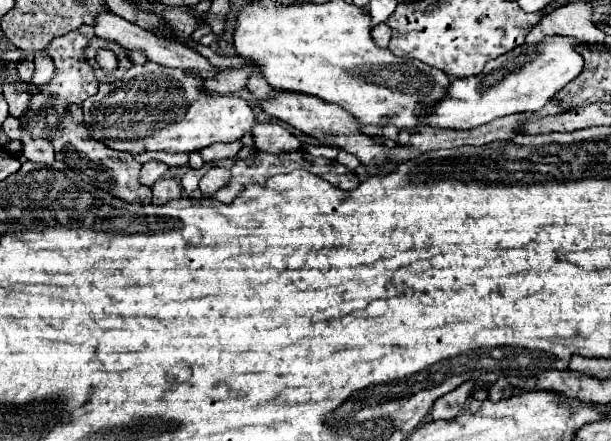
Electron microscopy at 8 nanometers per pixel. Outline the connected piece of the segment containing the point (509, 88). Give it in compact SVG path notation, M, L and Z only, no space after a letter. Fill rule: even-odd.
M550 35L536 45L520 45L486 63L480 75L452 79L446 99L430 113L424 113L422 123L444 129L472 129L492 119L542 109L554 95L566 87L584 69L582 55L576 51L582 43L574 37Z

